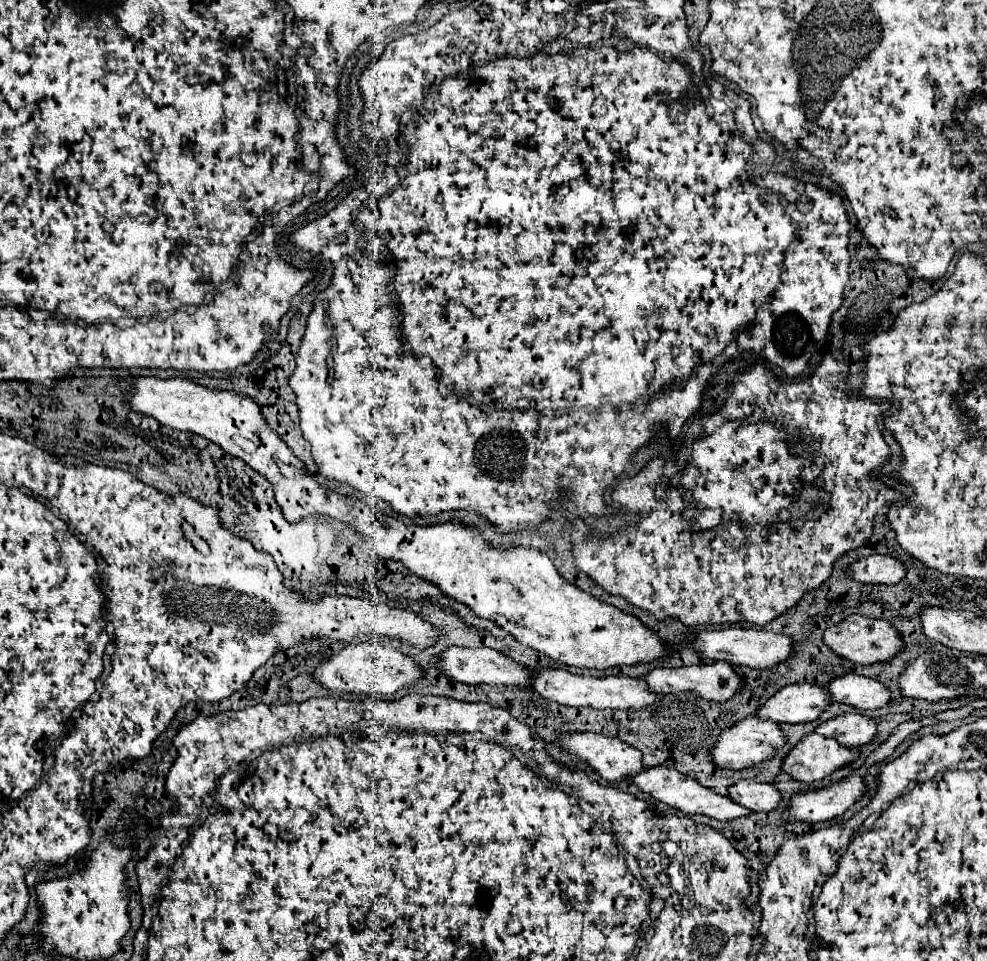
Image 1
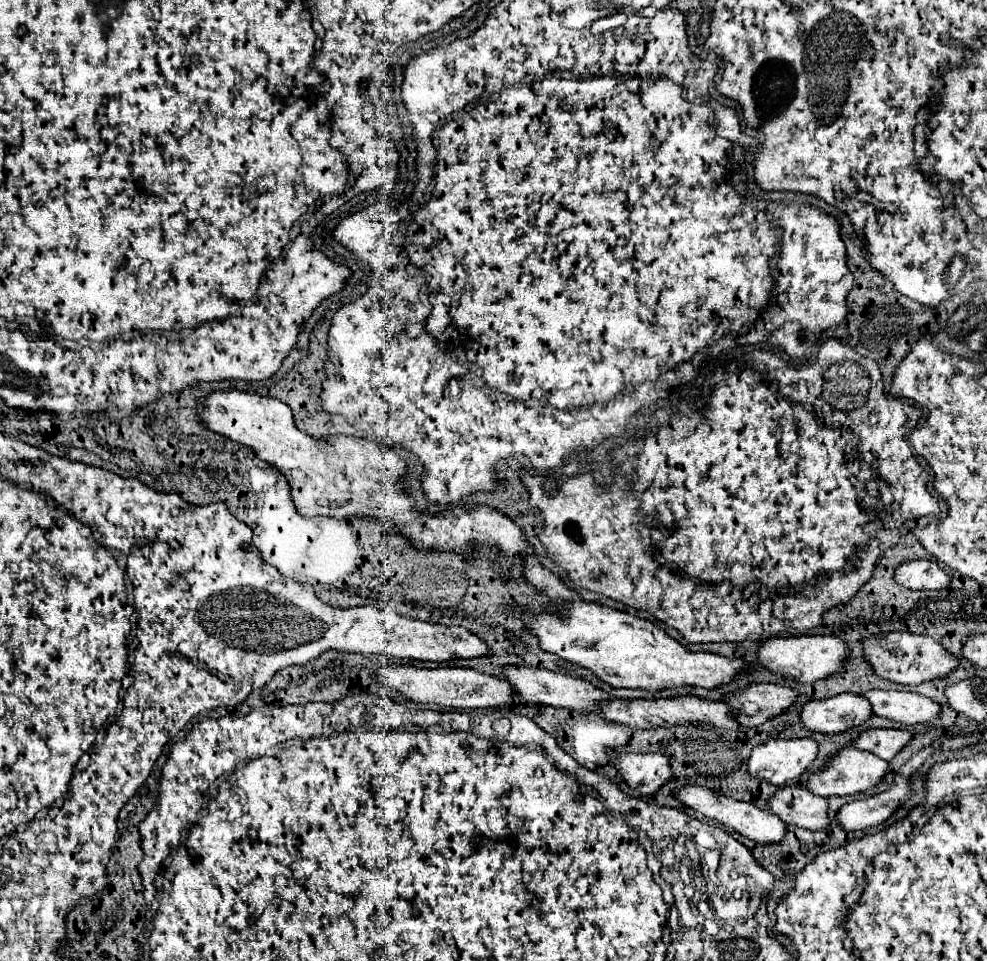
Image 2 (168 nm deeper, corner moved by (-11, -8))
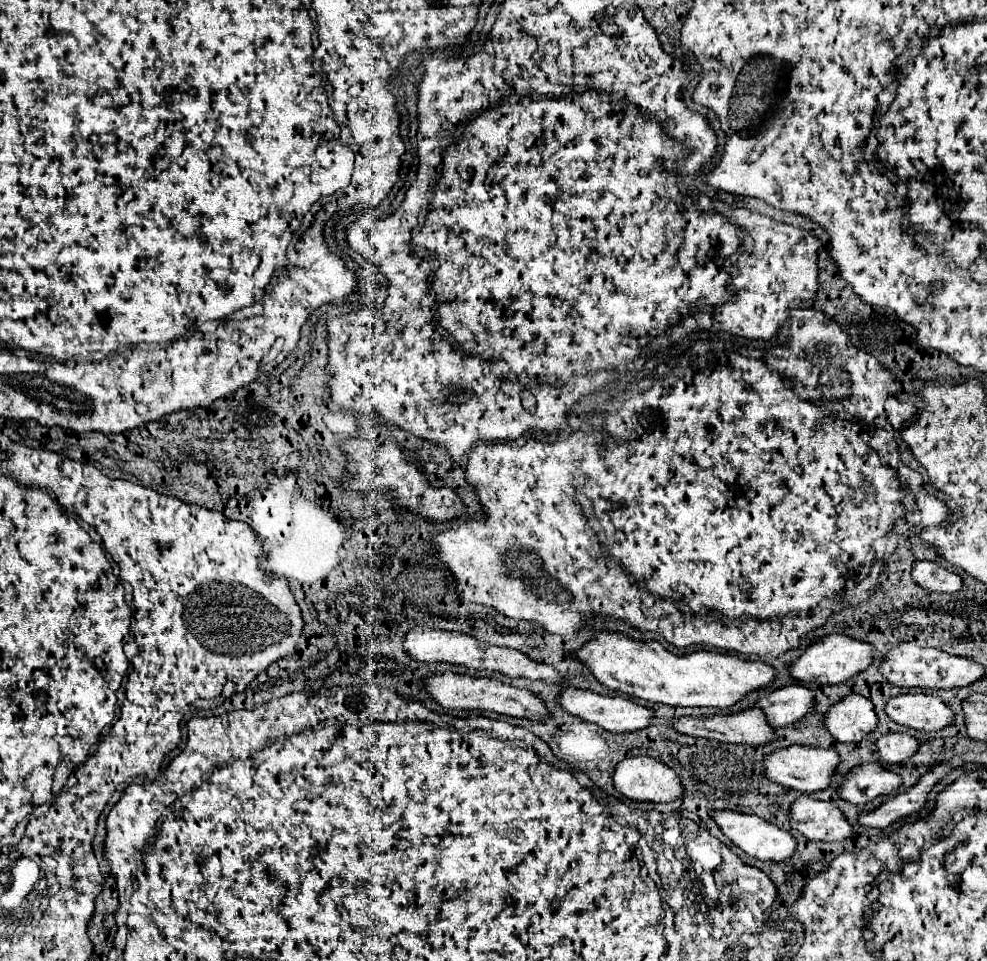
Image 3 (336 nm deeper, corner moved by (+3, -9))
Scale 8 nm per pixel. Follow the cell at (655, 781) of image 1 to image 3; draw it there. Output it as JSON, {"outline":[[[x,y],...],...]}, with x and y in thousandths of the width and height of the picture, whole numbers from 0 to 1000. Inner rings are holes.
{"outline":[[[722,844],[720,850],[728,858],[728,863],[735,867],[735,871],[739,871],[741,877],[749,881],[751,886],[755,886],[759,892],[765,892],[771,896],[795,896],[807,883],[807,873],[799,865],[793,865],[785,861],[783,856],[777,856],[775,852],[767,848],[755,848],[747,844]]]}

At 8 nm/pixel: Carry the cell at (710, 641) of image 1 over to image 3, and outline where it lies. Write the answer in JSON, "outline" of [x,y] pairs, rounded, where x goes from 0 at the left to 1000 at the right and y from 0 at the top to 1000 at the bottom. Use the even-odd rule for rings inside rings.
{"outline":[[[840,661],[828,669],[824,669],[822,673],[818,673],[818,677],[799,694],[799,700],[803,707],[810,707],[810,709],[850,713],[850,711],[856,711],[858,707],[874,700],[884,690],[884,682],[887,682],[887,673],[882,669],[868,667],[868,665],[856,663],[856,661]]]}

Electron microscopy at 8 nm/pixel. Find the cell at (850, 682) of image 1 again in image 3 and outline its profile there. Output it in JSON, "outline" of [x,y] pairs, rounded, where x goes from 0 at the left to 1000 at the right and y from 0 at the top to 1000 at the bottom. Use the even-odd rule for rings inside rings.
{"outline":[[[911,723],[901,727],[899,744],[917,757],[929,761],[951,761],[966,754],[968,742],[947,723]]]}

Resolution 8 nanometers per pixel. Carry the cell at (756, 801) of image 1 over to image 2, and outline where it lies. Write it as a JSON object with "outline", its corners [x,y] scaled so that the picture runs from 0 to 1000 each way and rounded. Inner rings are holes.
{"outline":[[[791,818],[779,830],[779,843],[795,857],[810,862],[832,864],[838,862],[838,830],[822,826],[814,818]]]}

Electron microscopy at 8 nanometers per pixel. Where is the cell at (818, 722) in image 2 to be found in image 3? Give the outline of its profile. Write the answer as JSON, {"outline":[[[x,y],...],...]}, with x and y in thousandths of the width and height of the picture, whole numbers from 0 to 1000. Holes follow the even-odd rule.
{"outline":[[[860,723],[842,736],[834,748],[840,763],[852,773],[872,773],[889,759],[889,744],[884,732],[872,723]]]}

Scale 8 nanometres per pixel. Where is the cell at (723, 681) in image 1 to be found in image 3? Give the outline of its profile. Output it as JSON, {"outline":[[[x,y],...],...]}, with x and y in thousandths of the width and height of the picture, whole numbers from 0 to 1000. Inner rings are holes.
{"outline":[[[799,713],[787,717],[767,729],[767,736],[771,736],[777,742],[777,750],[783,757],[797,757],[814,748],[818,742],[826,740],[826,734],[828,729],[824,719],[820,719],[814,713]]]}

